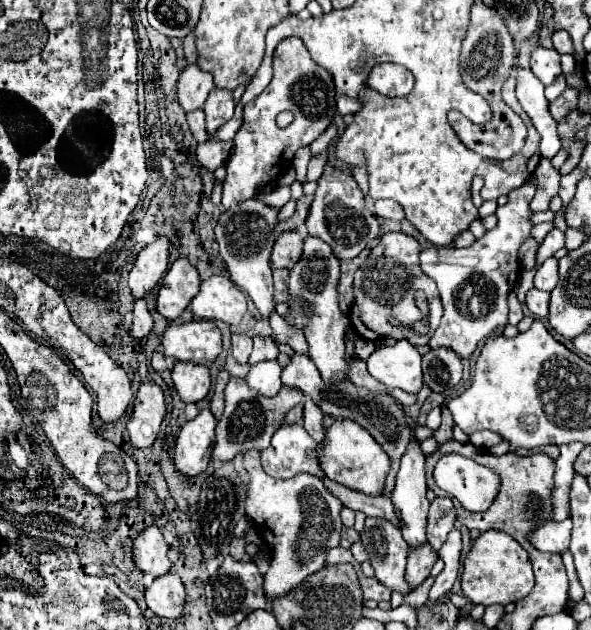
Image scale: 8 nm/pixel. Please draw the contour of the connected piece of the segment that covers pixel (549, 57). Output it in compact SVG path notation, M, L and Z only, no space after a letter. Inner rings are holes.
M535 48L531 54L531 72L537 74L537 78L549 86L561 76L561 60L559 54L553 48Z

